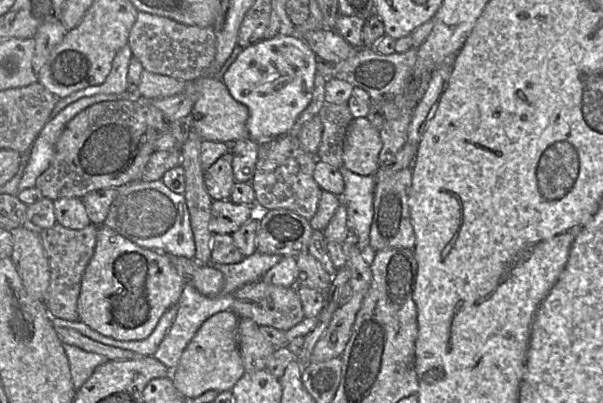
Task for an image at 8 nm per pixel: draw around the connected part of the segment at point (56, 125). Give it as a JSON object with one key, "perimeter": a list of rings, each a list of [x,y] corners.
{"perimeter":[[[138,87],[138,92],[131,93],[128,91],[125,91],[120,94],[96,94],[93,96],[89,97],[83,97],[67,107],[65,107],[63,110],[61,110],[53,119],[50,119],[47,121],[45,124],[44,128],[41,130],[39,135],[37,136],[36,140],[34,141],[32,147],[31,147],[31,155],[28,161],[28,164],[24,170],[22,179],[19,183],[18,186],[18,193],[21,192],[24,189],[31,188],[35,186],[35,183],[37,181],[37,178],[43,174],[46,169],[49,167],[53,155],[54,155],[54,149],[56,142],[62,133],[63,129],[67,125],[67,123],[74,117],[76,116],[79,112],[83,111],[84,109],[102,102],[102,101],[112,101],[112,100],[119,100],[119,99],[130,99],[130,100],[137,100],[141,99],[139,95],[139,87]]]}

